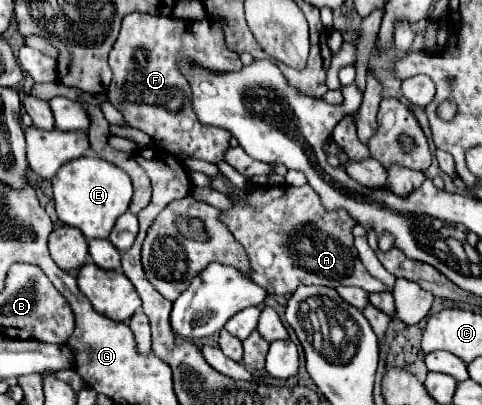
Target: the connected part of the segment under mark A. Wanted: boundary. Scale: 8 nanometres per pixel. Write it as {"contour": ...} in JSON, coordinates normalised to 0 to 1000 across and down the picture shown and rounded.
{"contour":[[[454,427],[438,437],[438,467],[459,472],[483,496],[475,521],[459,521],[459,546],[512,620],[521,689],[558,728],[595,728],[620,704],[737,704],[766,723],[803,719],[803,709],[753,659],[732,610],[732,560],[741,551],[732,551],[716,521],[674,521],[662,481],[641,457],[512,457],[496,467]]]}

